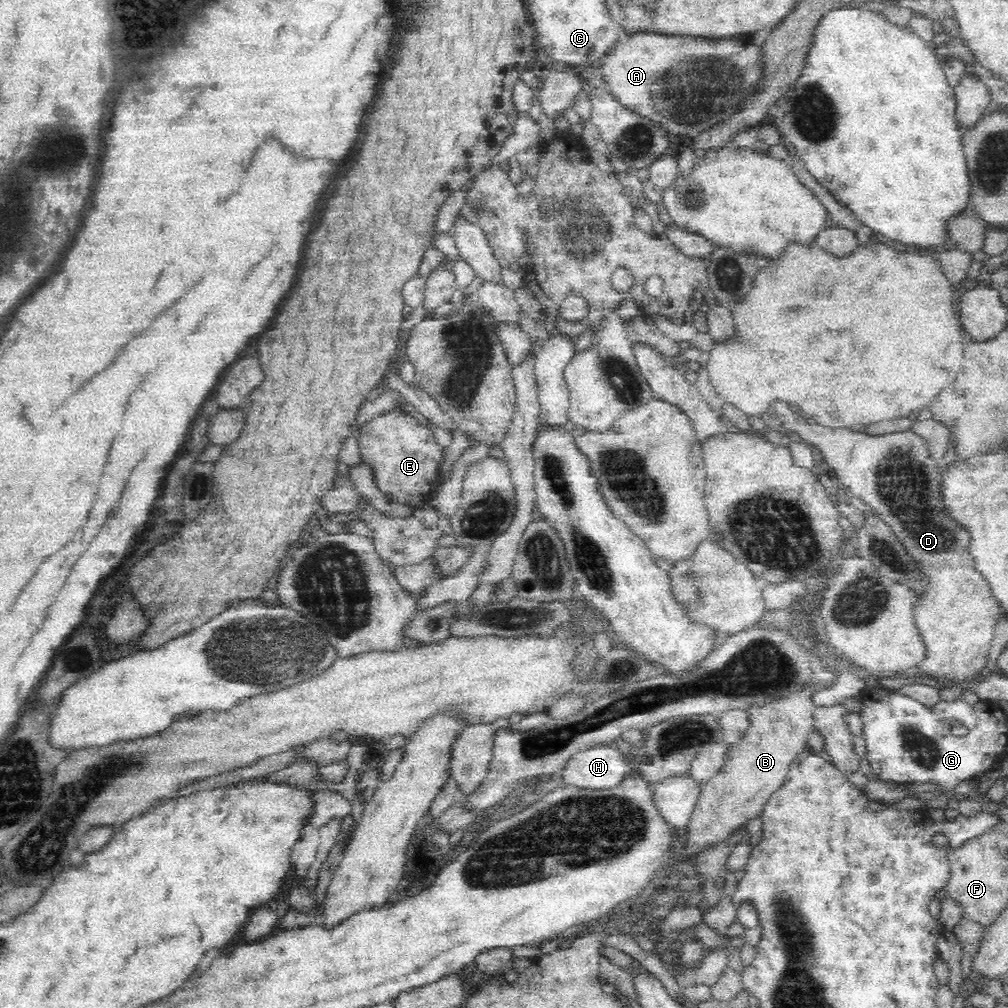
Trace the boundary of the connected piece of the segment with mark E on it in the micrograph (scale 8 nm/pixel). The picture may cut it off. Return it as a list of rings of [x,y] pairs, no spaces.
[[[396,408],[364,423],[359,433],[360,440],[357,442],[360,451],[362,451],[362,463],[368,464],[373,470],[377,488],[384,493],[388,503],[413,508],[427,503],[431,492],[439,482],[439,471],[445,450],[436,442],[433,432],[428,426],[422,426],[415,417],[405,413],[400,408]]]

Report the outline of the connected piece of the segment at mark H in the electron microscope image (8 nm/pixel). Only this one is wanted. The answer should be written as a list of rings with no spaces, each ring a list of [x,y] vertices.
[[[596,744],[568,758],[562,772],[563,782],[568,786],[604,790],[618,786],[626,777],[628,766],[615,745]]]

